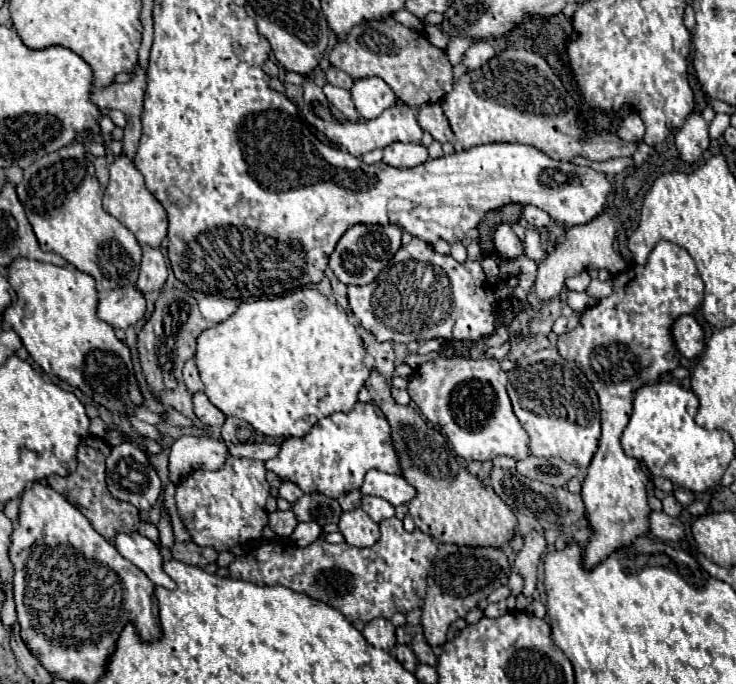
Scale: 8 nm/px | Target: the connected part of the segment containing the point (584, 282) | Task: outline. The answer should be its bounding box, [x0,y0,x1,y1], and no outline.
[565,272,591,292]

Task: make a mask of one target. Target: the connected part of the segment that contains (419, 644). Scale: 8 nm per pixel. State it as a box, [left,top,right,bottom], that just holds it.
[411,628,437,666]

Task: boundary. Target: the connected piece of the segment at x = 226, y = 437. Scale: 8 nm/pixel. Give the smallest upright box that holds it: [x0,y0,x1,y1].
[221,416,253,444]

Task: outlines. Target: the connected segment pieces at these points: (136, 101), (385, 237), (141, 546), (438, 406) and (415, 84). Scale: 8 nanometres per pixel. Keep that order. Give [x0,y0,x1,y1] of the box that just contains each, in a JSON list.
[[91,66,145,158],[329,224,401,286],[113,532,177,590],[407,356,529,462],[329,18,453,106]]

